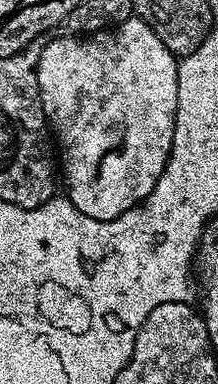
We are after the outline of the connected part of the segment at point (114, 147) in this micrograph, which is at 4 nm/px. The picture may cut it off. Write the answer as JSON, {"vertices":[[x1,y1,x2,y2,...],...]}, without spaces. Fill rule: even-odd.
{"vertices":[[136,17,108,31,60,38,46,42,39,57,37,76,45,122,55,136,60,162,61,159,65,162,63,183,69,186,67,198,87,217,114,219,148,197,167,165,177,116,179,59,155,37,151,25]]}

